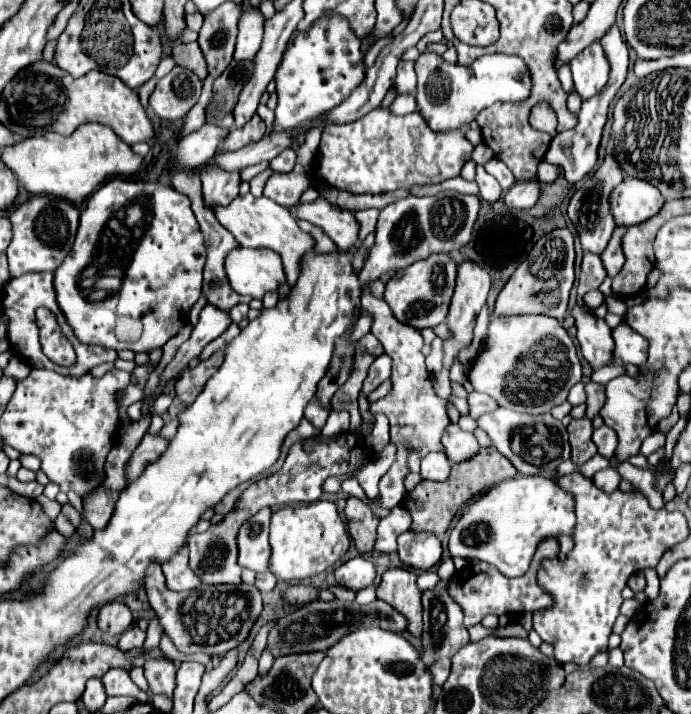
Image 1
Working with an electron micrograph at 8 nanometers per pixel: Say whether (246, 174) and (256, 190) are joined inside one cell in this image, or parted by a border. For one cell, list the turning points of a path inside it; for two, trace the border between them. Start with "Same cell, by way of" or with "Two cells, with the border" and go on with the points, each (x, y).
Two cells, with the border (250, 182), (253, 178), (261, 174), (261, 172), (264, 172), (266, 169), (269, 169)

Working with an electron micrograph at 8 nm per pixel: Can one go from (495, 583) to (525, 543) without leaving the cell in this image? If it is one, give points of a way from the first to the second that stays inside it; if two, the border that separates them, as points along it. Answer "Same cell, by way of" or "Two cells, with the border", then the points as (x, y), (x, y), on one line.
Two cells, with the border (487, 562), (498, 568), (498, 571), (507, 578), (524, 576), (529, 571), (529, 568), (532, 567), (532, 561), (536, 556), (537, 548), (545, 540)

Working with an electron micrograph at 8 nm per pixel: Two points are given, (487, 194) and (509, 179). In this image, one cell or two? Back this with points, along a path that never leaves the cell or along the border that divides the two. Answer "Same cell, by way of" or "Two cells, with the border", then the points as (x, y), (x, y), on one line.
Two cells, with the border (483, 166), (484, 169), (489, 174), (491, 174), (491, 176), (494, 176), (497, 179), (497, 182), (501, 185), (503, 194)

